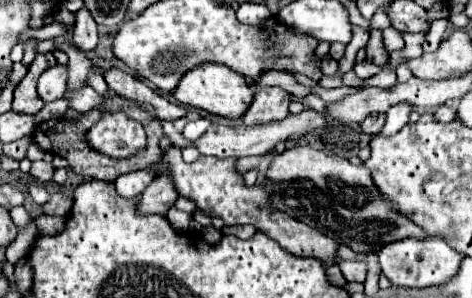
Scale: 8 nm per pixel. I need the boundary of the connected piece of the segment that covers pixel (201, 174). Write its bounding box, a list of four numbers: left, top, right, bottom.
[163,147,341,263]

